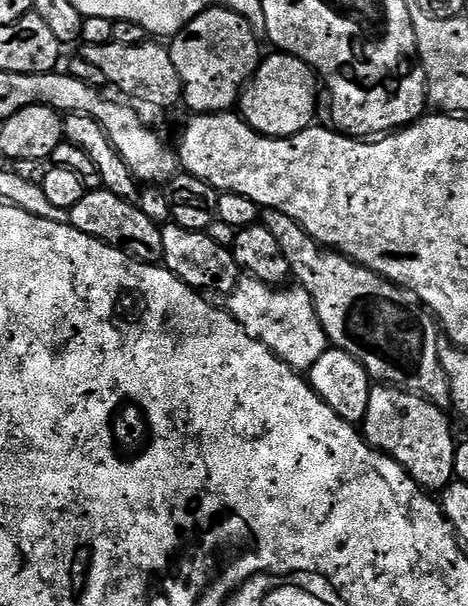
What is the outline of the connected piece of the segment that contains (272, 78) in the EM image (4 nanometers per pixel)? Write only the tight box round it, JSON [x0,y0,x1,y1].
[238,54,318,136]

